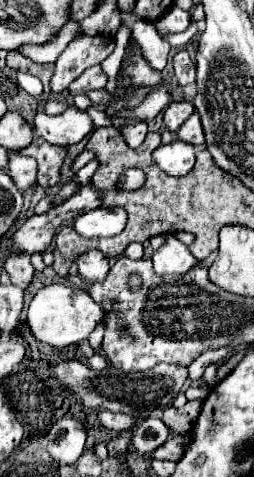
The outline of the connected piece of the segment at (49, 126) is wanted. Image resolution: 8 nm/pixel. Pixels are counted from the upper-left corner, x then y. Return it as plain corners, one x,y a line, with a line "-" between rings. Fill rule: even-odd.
71,106
59,116
47,116
45,112
39,112
35,116
33,128
37,128
37,136
47,140
49,144
69,146
81,142
91,132
93,122
87,112

